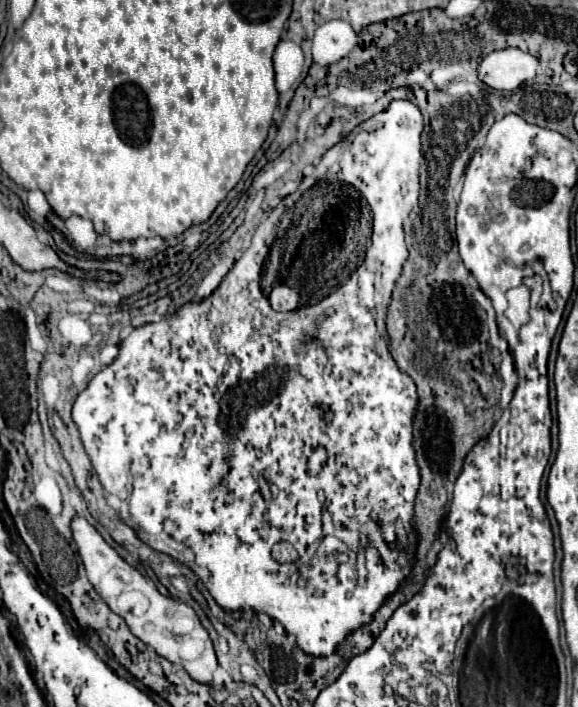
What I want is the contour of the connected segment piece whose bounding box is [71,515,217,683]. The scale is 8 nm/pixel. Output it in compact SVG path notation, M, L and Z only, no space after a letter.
M75 515L71 519L71 531L75 543L83 547L81 559L91 585L95 587L99 597L111 607L111 611L115 611L127 621L131 633L149 647L153 647L161 657L169 659L171 663L183 665L187 673L199 683L211 683L217 659L209 633L201 625L195 611L183 601L175 601L171 597L161 595L155 583L149 583L145 577L139 577L139 571L131 567L123 557L119 557L119 553L111 545L107 545L99 531L91 527L85 517Z

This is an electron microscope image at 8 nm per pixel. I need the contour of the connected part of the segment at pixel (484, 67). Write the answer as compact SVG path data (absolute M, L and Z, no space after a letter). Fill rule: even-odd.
M521 49L493 51L477 67L479 79L497 91L513 91L537 73L537 59Z

